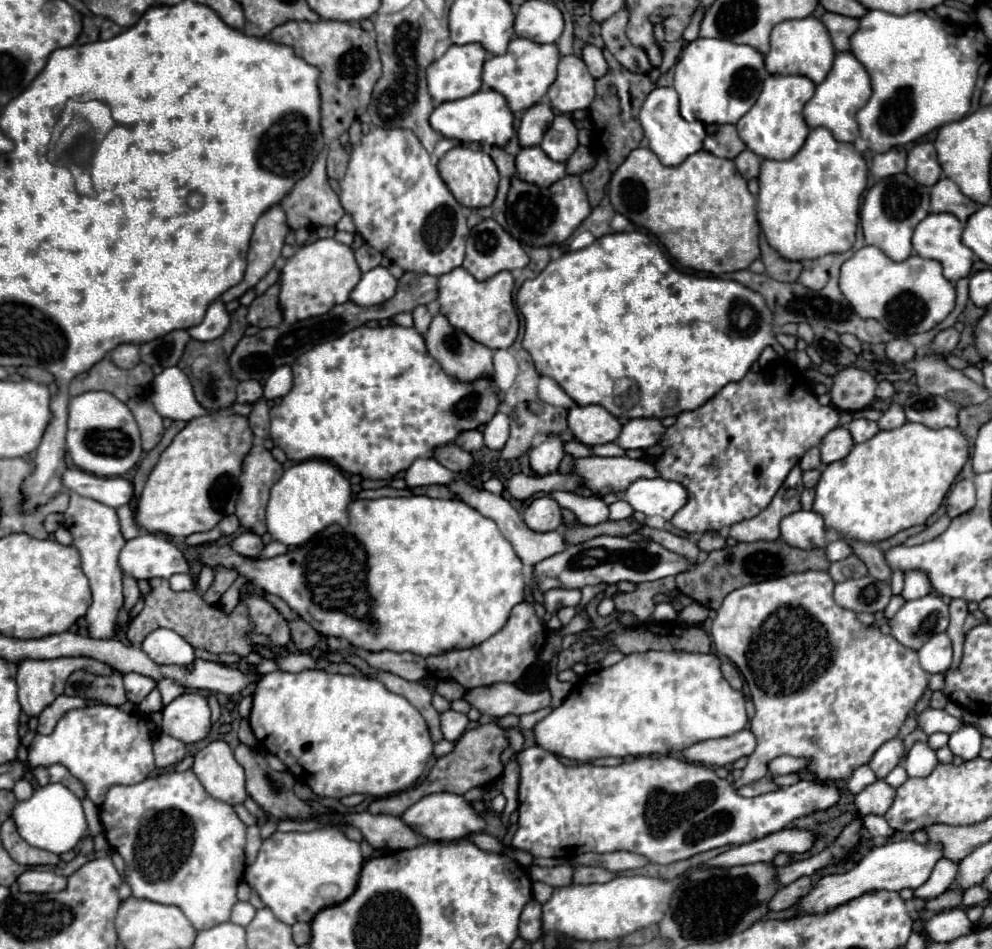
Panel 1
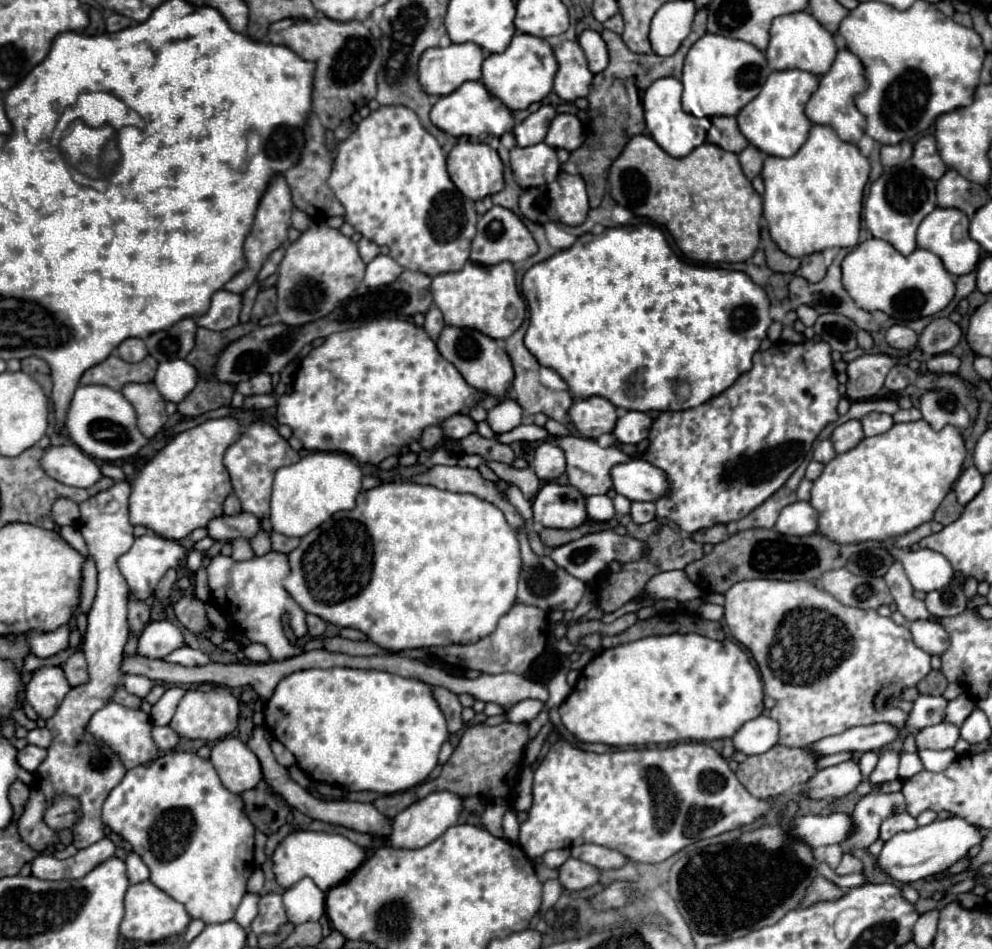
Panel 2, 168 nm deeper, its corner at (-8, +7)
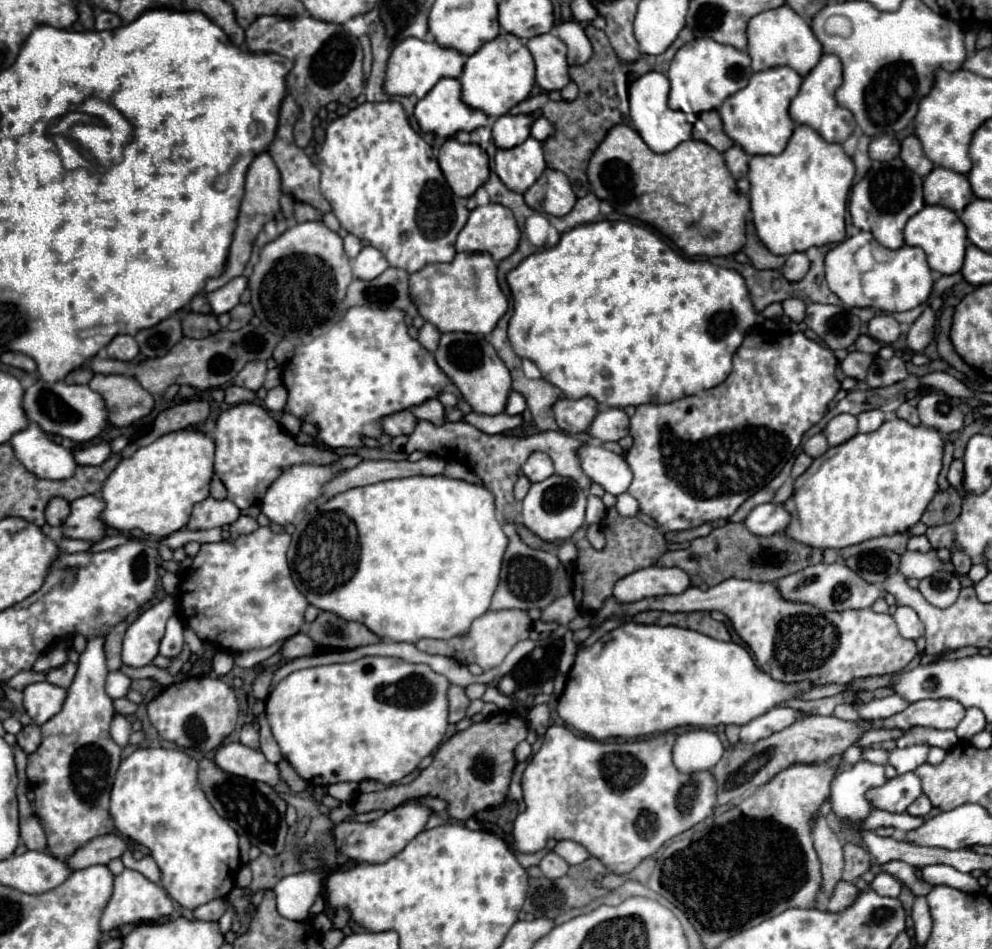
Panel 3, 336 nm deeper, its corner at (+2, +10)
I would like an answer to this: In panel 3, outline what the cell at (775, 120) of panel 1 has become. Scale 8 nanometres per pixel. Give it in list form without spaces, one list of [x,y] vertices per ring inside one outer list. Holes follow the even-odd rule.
[[[787,66],[755,72],[749,84],[725,100],[719,108],[725,134],[733,138],[747,154],[781,154],[795,130],[795,122],[789,118],[789,104],[801,88],[801,76]]]

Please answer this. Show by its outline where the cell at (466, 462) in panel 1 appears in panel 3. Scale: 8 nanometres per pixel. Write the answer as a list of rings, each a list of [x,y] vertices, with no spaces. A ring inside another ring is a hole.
[[[409,410],[383,418],[383,430],[389,436],[401,436],[401,434],[409,436],[415,430],[415,426],[417,426],[417,418]]]

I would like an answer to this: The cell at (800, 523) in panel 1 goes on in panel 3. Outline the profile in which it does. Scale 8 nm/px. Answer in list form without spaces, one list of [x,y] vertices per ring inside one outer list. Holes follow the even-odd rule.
[[[769,502],[753,508],[743,524],[757,536],[771,536],[783,532],[789,522],[791,522],[791,514],[785,510],[785,506]]]

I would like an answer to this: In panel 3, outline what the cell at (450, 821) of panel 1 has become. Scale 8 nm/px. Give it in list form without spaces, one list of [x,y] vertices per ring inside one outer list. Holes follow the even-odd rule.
[[[407,802],[369,824],[359,824],[353,820],[341,822],[333,830],[335,846],[347,858],[357,862],[387,862],[393,854],[399,854],[417,834],[421,834],[421,830],[425,830],[425,824],[431,814],[431,808],[427,808],[423,802]]]

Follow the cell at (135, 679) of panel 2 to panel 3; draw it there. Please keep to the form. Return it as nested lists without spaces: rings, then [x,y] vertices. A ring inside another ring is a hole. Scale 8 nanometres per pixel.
[[[119,670],[109,672],[109,676],[107,676],[107,694],[113,700],[115,698],[121,698],[121,696],[127,696],[129,690],[131,690],[131,678],[129,676],[125,676]]]

